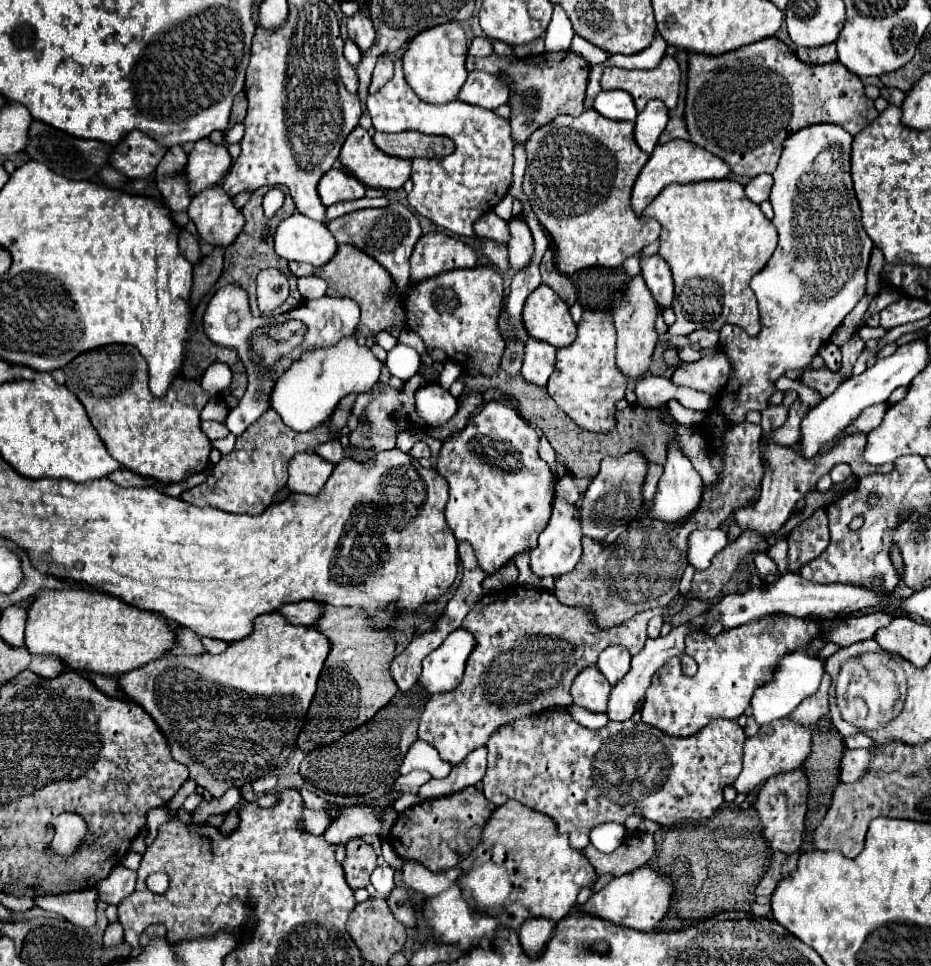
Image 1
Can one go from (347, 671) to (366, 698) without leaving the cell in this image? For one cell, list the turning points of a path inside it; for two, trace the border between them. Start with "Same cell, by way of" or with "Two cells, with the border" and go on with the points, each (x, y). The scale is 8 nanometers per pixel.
Same cell, by way of (366, 695)

